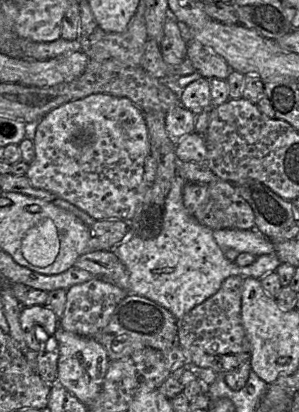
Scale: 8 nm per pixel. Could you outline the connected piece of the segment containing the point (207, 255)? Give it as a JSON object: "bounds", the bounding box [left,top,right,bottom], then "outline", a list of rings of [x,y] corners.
{"bounds":[112,175,281,319],"outline":[[[176,175],[164,206],[163,225],[159,235],[142,239],[129,235],[112,251],[124,264],[128,272],[128,294],[144,296],[168,309],[176,319],[213,296],[229,276],[261,279],[275,272],[281,264],[275,253],[264,254],[248,266],[241,267],[225,257],[225,252],[213,237],[213,230],[200,224],[185,208],[182,191],[187,183]]]}

